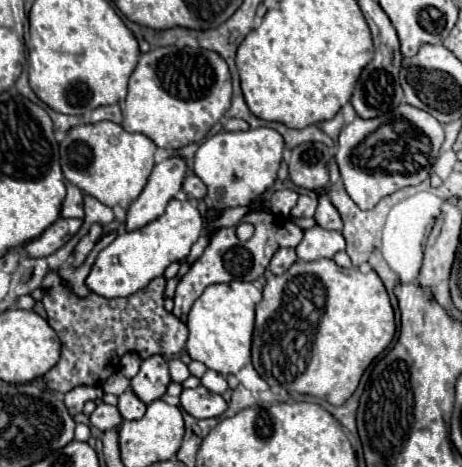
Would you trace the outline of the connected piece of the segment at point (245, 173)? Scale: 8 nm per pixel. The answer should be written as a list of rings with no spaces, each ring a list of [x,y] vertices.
[[[268,127],[248,131],[220,131],[208,137],[194,155],[194,173],[208,187],[210,207],[224,211],[228,207],[254,203],[268,187],[274,185],[282,161],[284,139],[278,131]]]

